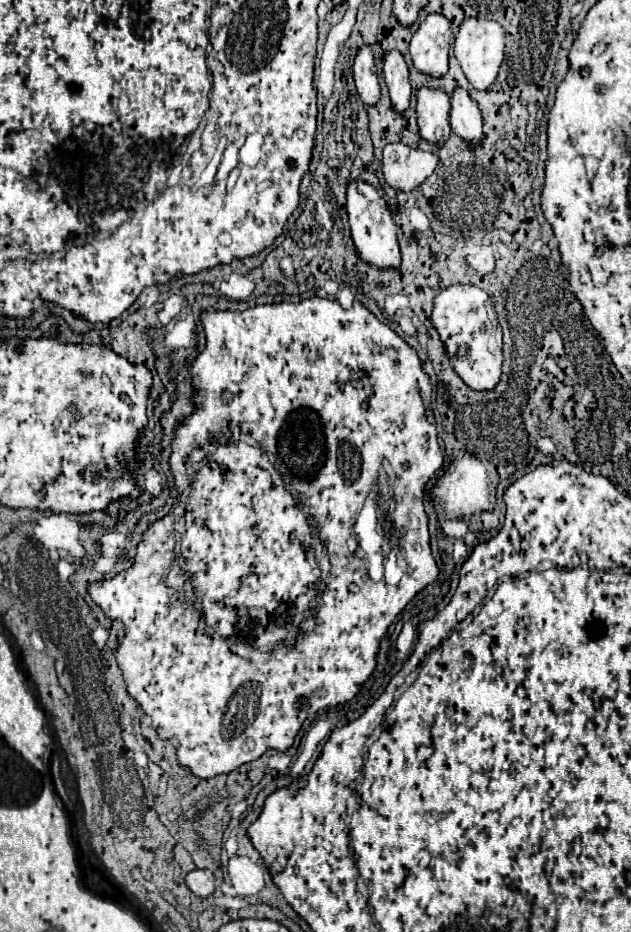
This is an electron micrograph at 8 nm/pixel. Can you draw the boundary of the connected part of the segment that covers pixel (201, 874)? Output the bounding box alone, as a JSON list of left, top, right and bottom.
[186,870,214,896]

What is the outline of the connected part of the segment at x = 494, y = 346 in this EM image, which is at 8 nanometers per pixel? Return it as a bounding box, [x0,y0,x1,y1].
[432,284,502,390]

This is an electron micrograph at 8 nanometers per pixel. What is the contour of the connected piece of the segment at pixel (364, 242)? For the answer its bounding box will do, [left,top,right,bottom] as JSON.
[346,178,400,268]

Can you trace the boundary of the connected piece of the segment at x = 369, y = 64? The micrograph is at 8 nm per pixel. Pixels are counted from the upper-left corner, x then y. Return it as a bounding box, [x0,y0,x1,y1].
[354,46,380,106]

